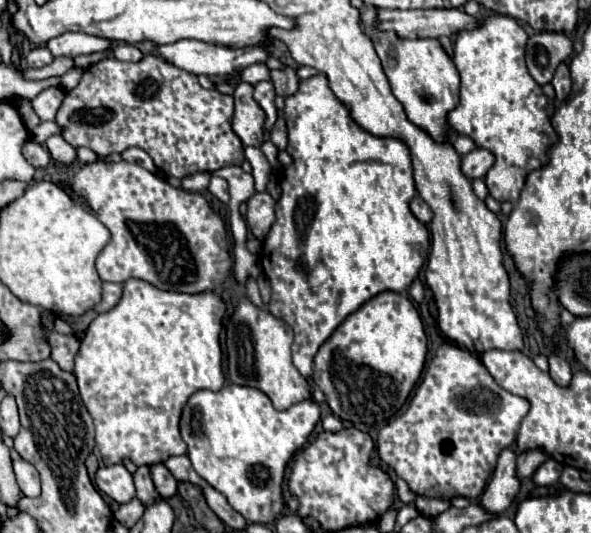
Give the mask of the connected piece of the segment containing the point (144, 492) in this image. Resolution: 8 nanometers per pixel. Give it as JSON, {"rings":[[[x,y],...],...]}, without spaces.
{"rings":[[[140,465],[140,467],[136,469],[136,473],[134,473],[134,485],[136,485],[136,497],[138,497],[144,505],[152,503],[152,501],[158,497],[156,489],[154,489],[154,483],[152,483],[152,479],[150,479],[150,469],[148,469],[146,465]]]}

